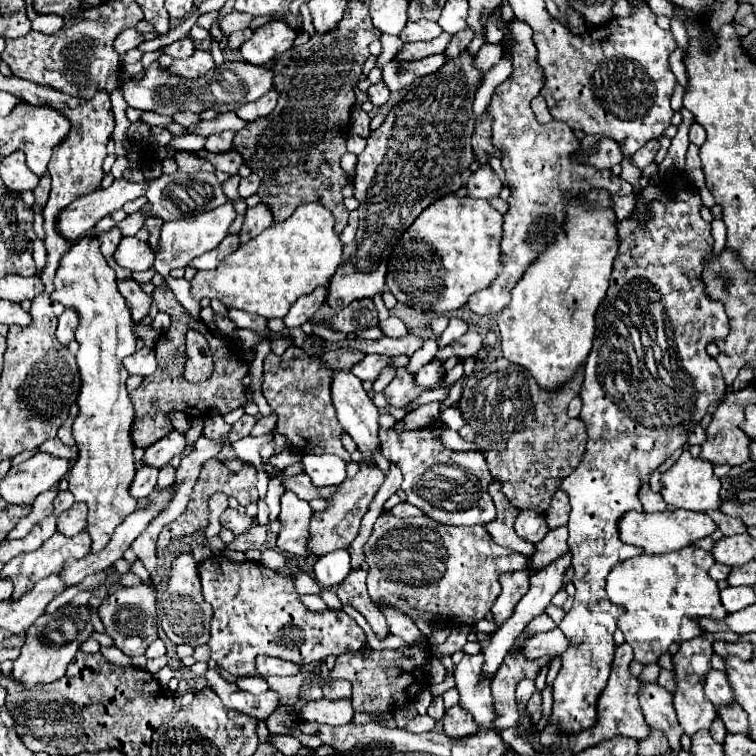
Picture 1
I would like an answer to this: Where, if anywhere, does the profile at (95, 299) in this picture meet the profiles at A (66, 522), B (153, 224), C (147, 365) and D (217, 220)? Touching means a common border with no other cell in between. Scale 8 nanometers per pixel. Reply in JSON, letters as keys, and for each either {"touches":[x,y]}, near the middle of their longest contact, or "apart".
{"A":{"touches":[87,513]},"B":"apart","C":{"touches":[123,363]},"D":"apart"}

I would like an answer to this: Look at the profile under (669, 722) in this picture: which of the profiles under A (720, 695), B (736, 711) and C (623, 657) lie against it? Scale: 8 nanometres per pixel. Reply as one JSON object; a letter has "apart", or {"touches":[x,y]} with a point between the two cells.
{"A":"apart","B":"apart","C":{"touches":[641,709]}}

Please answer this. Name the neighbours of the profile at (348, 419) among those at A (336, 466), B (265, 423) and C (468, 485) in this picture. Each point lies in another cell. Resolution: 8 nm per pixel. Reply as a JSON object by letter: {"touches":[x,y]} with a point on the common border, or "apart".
{"A":"apart","B":"apart","C":{"touches":[378,440]}}

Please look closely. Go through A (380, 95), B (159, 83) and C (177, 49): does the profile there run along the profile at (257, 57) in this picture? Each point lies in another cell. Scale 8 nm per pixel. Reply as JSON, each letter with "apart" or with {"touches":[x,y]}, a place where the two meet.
{"A":"apart","B":{"touches":[256,64]},"C":"apart"}

